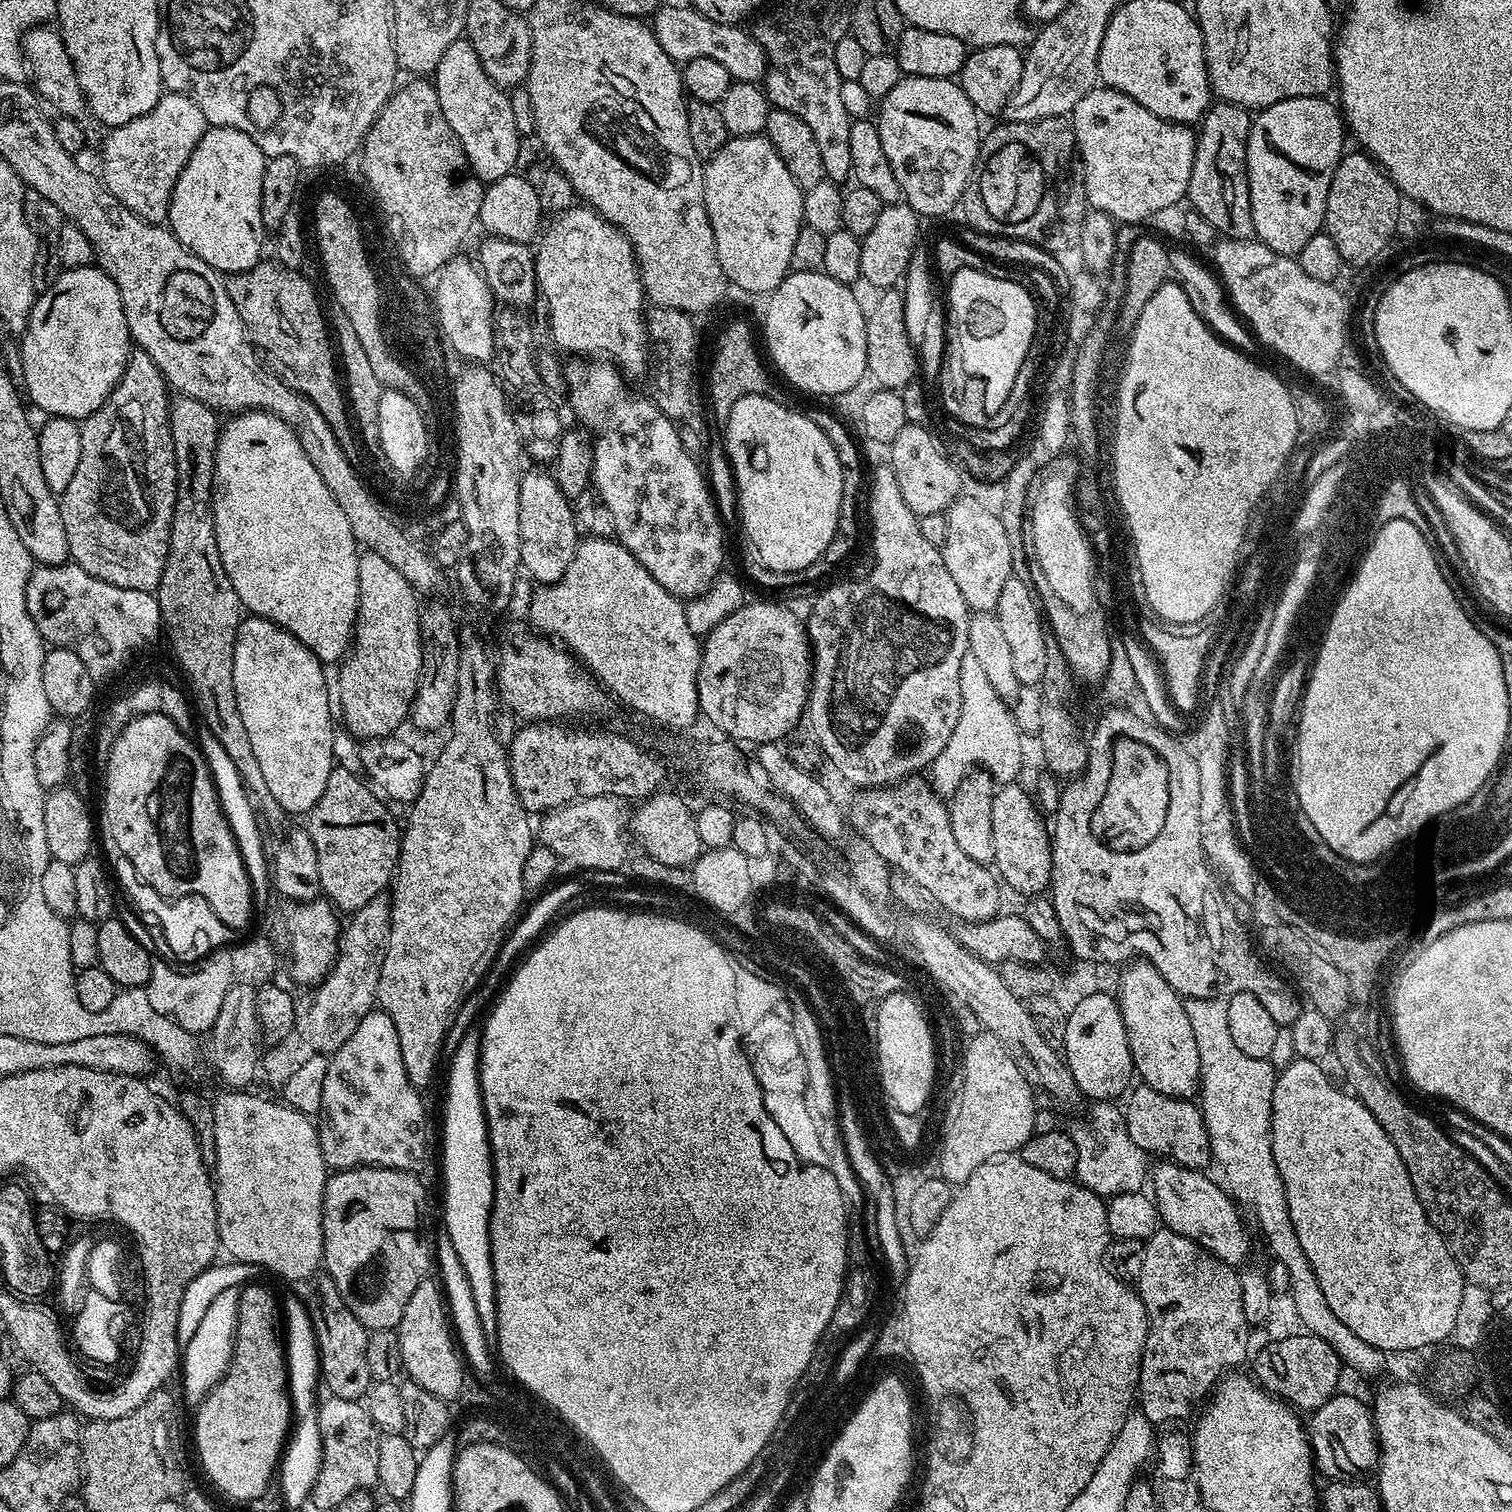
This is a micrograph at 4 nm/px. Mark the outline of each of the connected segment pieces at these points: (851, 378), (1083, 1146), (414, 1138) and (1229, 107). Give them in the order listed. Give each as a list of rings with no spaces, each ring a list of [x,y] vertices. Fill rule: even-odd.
[[[823,270],[819,272],[792,272],[791,274],[787,275],[784,277],[784,280],[782,283],[776,287],[775,290],[767,297],[768,300],[768,309],[765,310],[764,312],[764,336],[762,332],[762,340],[764,343],[764,340],[766,343],[768,343],[768,352],[767,355],[770,357],[772,355],[772,360],[774,363],[776,363],[776,368],[778,371],[781,372],[782,375],[785,376],[786,379],[789,380],[790,383],[793,384],[794,387],[796,388],[801,388],[802,391],[804,392],[813,392],[814,395],[816,396],[836,396],[839,394],[839,392],[848,392],[851,390],[852,387],[855,386],[856,383],[859,382],[860,379],[865,379],[867,370],[868,370],[868,363],[866,362],[866,326],[864,325],[865,319],[866,319],[866,312],[865,309],[862,307],[860,309],[860,304],[858,301],[856,301],[856,296],[854,293],[852,293],[853,289],[849,287],[849,285],[843,284],[842,282],[838,282],[834,278],[830,278],[828,275],[824,273]]]
[[[1110,1102],[1093,1105],[1088,1122],[1078,1125],[1070,1132],[1072,1141],[1078,1149],[1075,1179],[1077,1183],[1101,1198],[1139,1192],[1145,1187],[1148,1178],[1147,1153],[1130,1138],[1124,1112],[1116,1106]]]
[[[373,1010],[366,1013],[350,1038],[343,1042],[340,1049],[331,1053],[328,1060],[326,1078],[322,1082],[322,1102],[320,1112],[322,1115],[318,1120],[318,1131],[320,1137],[321,1154],[324,1156],[324,1163],[332,1170],[341,1168],[359,1168],[361,1166],[375,1166],[378,1168],[397,1168],[399,1172],[421,1171],[420,1167],[428,1160],[428,1116],[424,1113],[424,1100],[421,1089],[415,1088],[406,1074],[406,1066],[402,1062],[402,1046],[398,1046],[398,1030],[394,1030],[394,1022],[390,1022],[390,1014],[382,1010]]]
[[[1216,102],[1198,124],[1194,168],[1190,170],[1187,203],[1214,226],[1221,237],[1251,241],[1255,237],[1248,189],[1248,135],[1253,117],[1240,104]],[[1200,128],[1200,132],[1199,132]]]

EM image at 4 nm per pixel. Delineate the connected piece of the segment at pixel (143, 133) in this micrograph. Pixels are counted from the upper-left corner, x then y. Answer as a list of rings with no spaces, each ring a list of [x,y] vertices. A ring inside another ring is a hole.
[[[175,94],[161,95],[160,101],[146,114],[113,127],[102,147],[102,183],[118,202],[136,216],[146,214],[146,221],[156,222],[156,210],[168,215],[172,187],[186,166],[194,146],[203,138],[206,121],[202,110],[190,98]]]

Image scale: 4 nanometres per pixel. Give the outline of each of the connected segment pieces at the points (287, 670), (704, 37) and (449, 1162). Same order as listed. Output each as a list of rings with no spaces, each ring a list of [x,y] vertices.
[[[260,616],[241,619],[234,642],[233,664],[234,694],[238,702],[238,714],[242,714],[242,726],[246,726],[246,734],[250,734],[250,746],[254,746],[254,758],[258,758],[258,766],[262,770],[262,778],[266,778],[266,786],[270,786],[270,794],[274,794],[278,806],[283,808],[285,813],[307,814],[311,812],[313,806],[318,802],[318,798],[322,798],[322,790],[326,790],[326,778],[334,767],[334,761],[332,761],[332,712],[334,716],[334,708],[333,705],[332,708],[328,705],[328,688],[324,685],[325,665],[301,640],[297,640],[286,629],[280,628],[270,620],[263,620]]]
[[[695,7],[656,9],[650,20],[650,27],[655,32],[662,50],[670,54],[677,62],[687,62],[694,58],[714,58],[714,62],[722,62],[726,70],[730,70],[733,81],[750,84],[763,77],[766,67],[764,51],[760,43],[753,38],[751,31],[739,23],[723,24],[706,18]]]
[[[479,1027],[468,1028],[456,1053],[452,1056],[452,1065],[448,1068],[448,1093],[444,1096],[444,1228],[450,1238],[454,1250],[458,1254],[458,1262],[462,1262],[462,1270],[470,1282],[470,1294],[474,1294],[474,1307],[478,1309],[478,1322],[482,1322],[482,1334],[486,1338],[486,1346],[499,1349],[498,1314],[496,1313],[496,1283],[492,1269],[492,1247],[488,1223],[492,1217],[492,1190],[494,1177],[492,1174],[492,1150],[488,1146],[488,1121],[484,1119],[484,1096],[480,1092],[480,1046],[482,1032]]]

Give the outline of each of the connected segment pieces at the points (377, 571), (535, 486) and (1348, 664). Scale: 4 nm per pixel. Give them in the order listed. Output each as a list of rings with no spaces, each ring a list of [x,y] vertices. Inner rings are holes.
[[[365,551],[359,555],[359,586],[358,586],[358,606],[356,607],[356,622],[352,629],[350,637],[350,647],[343,657],[340,668],[340,708],[338,704],[338,712],[344,715],[344,724],[353,732],[354,735],[360,736],[359,738],[369,737],[391,737],[396,727],[400,723],[409,719],[412,710],[412,700],[416,697],[416,687],[420,681],[420,671],[422,670],[422,646],[420,645],[420,610],[422,607],[421,601],[418,599],[418,593],[415,588],[412,588],[406,578],[394,569],[394,566],[387,562],[386,558],[381,555],[374,554],[370,551]]]
[[[532,470],[521,475],[519,508],[521,567],[539,585],[556,584],[569,570],[580,541],[573,505],[558,490],[551,473]]]
[[[1398,520],[1390,522],[1385,526],[1386,531],[1380,535],[1379,542],[1373,547],[1373,555],[1365,563],[1364,572],[1359,572],[1356,585],[1348,592],[1348,600],[1340,607],[1340,612],[1336,620],[1332,620],[1332,632],[1326,638],[1324,646],[1324,657],[1318,661],[1316,667],[1316,680],[1314,686],[1308,692],[1308,710],[1306,710],[1306,726],[1300,735],[1299,746],[1299,763],[1296,766],[1294,775],[1294,785],[1297,798],[1300,800],[1299,811],[1306,814],[1306,818],[1310,818],[1310,822],[1314,822],[1314,830],[1321,835],[1326,846],[1330,846],[1330,850],[1334,850],[1344,860],[1351,860],[1353,864],[1367,864],[1374,862],[1378,858],[1378,853],[1383,849],[1388,849],[1389,845],[1395,840],[1404,837],[1404,831],[1411,830],[1414,825],[1418,825],[1420,820],[1427,819],[1431,812],[1440,812],[1443,809],[1454,804],[1456,799],[1468,797],[1471,793],[1479,793],[1480,787],[1488,780],[1488,768],[1492,768],[1496,763],[1501,763],[1500,755],[1504,752],[1504,727],[1508,724],[1508,708],[1510,702],[1506,698],[1506,682],[1503,676],[1502,662],[1499,660],[1498,650],[1490,642],[1490,638],[1484,630],[1480,629],[1477,621],[1466,616],[1462,606],[1459,605],[1460,596],[1452,593],[1452,588],[1448,585],[1446,577],[1440,573],[1438,565],[1432,561],[1432,552],[1434,548],[1431,543],[1424,544],[1424,536],[1415,528],[1412,520]]]

